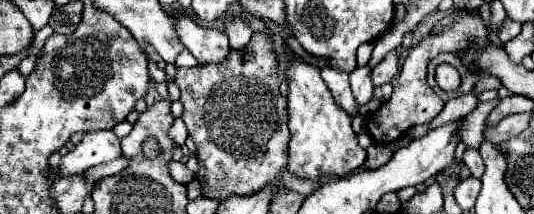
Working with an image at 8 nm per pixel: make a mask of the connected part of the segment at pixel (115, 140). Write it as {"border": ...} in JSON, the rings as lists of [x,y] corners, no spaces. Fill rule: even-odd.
{"border":[[[111,129],[85,133],[83,141],[79,145],[75,145],[75,149],[69,155],[63,157],[63,165],[61,165],[59,173],[49,169],[49,179],[83,173],[89,167],[103,165],[103,163],[109,163],[109,161],[121,157],[121,153],[123,153],[121,139]]]}

